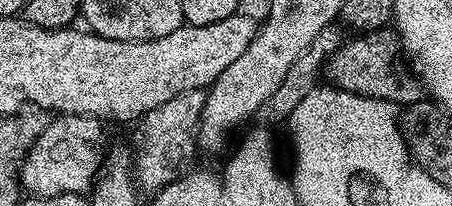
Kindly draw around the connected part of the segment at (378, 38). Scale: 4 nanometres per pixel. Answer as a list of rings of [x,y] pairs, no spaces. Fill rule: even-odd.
[[[384,27],[374,31],[364,32],[362,35],[355,36],[353,41],[346,40],[338,50],[325,64],[325,77],[331,81],[330,84],[337,89],[344,89],[350,93],[356,93],[362,97],[372,97],[373,99],[387,98],[388,101],[393,102],[404,107],[411,105],[413,102],[422,100],[425,89],[422,80],[412,71],[403,70],[403,48],[402,40],[396,30],[389,27]]]

